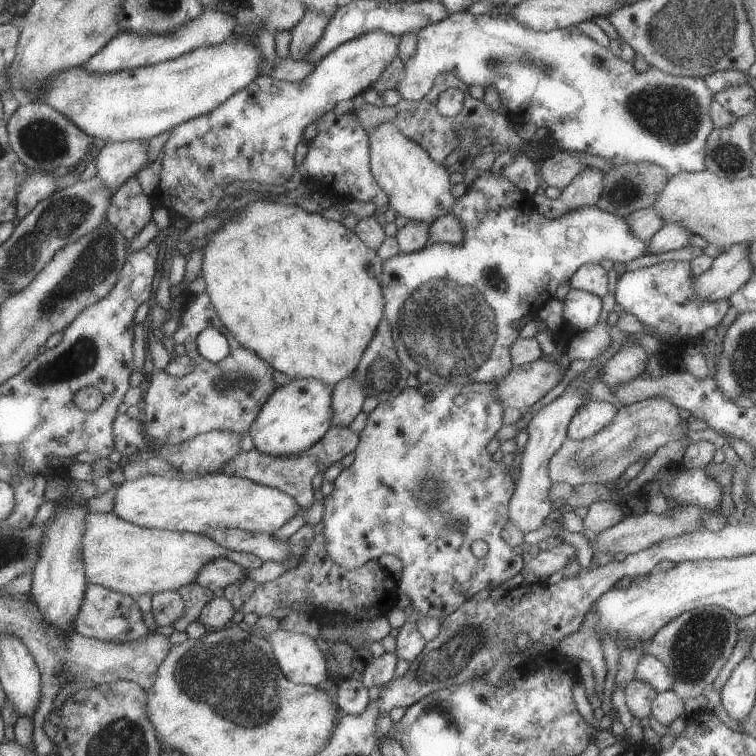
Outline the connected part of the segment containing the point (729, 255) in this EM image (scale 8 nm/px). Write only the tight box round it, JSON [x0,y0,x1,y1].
[694,243,754,300]

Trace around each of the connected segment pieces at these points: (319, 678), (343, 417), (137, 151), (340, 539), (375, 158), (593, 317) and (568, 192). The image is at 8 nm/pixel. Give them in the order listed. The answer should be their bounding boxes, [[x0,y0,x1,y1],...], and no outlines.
[[267,629,330,686],[334,372,366,426],[97,141,150,193],[324,382,524,660],[366,121,455,225],[563,289,602,332],[532,168,606,218]]

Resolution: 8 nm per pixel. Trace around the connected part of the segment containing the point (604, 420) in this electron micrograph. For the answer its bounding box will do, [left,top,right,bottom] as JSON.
[567,401,617,440]

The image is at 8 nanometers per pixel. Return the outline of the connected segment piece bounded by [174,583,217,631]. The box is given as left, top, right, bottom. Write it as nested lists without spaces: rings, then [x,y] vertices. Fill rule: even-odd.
[[[200,583],[189,584],[179,590],[186,600],[186,616],[182,616],[175,624],[175,628],[180,631],[188,630],[188,626],[196,620],[201,620],[204,608],[216,599],[216,594],[211,588],[202,586]]]

